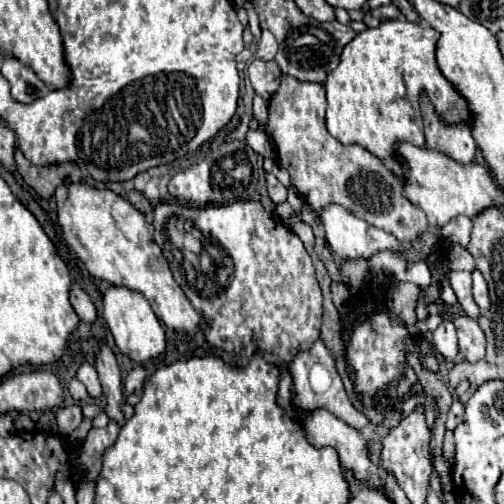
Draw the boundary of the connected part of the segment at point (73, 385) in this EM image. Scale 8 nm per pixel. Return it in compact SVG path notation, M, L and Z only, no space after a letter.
M73 378L68 384L68 390L73 397L73 399L77 402L85 401L89 398L88 392L85 386L76 378Z

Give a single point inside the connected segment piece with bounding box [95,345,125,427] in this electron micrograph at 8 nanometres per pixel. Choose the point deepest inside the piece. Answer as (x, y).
(109, 373)

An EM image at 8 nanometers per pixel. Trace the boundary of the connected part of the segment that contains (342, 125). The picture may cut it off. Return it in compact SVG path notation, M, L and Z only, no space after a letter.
M407 19L383 21L377 29L367 29L359 33L341 53L341 63L335 71L327 75L325 91L327 91L327 129L339 139L343 145L361 145L369 153L379 159L395 159L393 143L413 143L417 147L425 147L423 137L423 119L419 109L419 95L429 93L433 97L441 95L441 119L445 123L471 127L471 111L467 99L443 77L435 61L435 43L439 33L423 23L409 23Z

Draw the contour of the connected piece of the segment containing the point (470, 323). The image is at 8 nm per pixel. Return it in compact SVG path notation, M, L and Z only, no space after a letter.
M459 315L455 319L455 327L457 327L459 349L465 355L465 359L471 363L481 361L485 357L485 335L479 323L467 315Z

